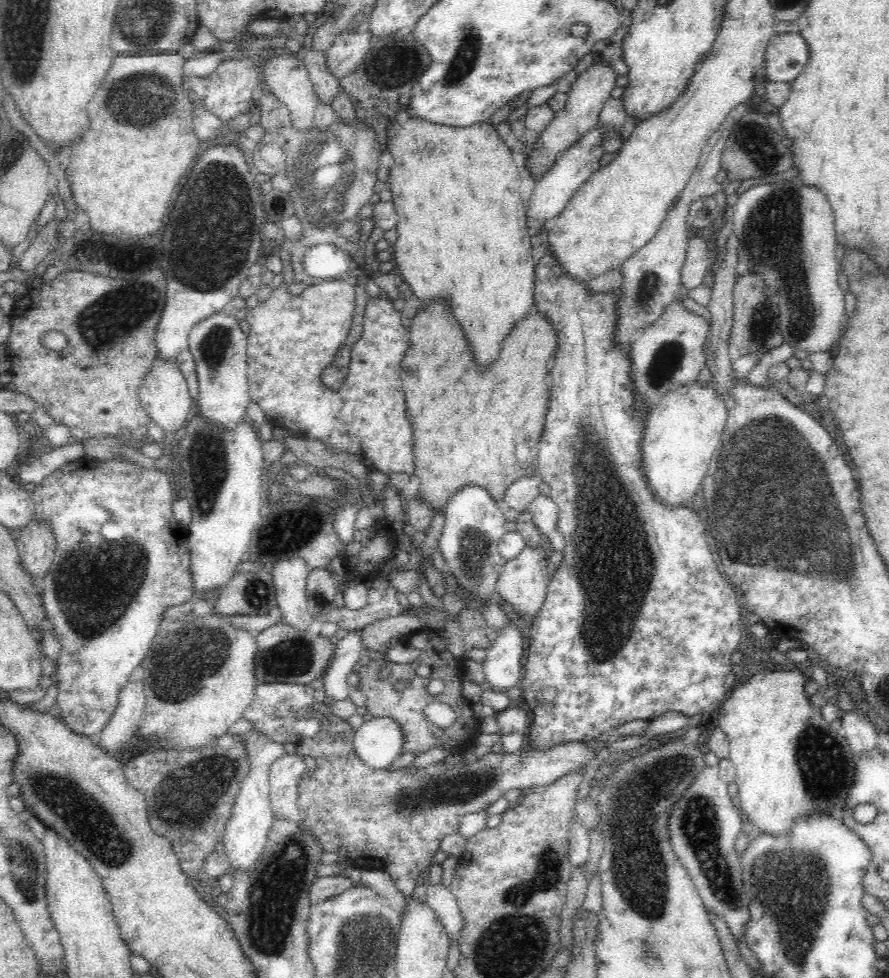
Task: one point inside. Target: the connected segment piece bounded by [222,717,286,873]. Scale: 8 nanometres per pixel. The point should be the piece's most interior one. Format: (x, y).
(245, 837)

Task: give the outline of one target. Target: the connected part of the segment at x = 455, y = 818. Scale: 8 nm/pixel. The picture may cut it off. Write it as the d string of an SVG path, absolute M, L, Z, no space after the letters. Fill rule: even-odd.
M320 716L320 720L322 720L322 728L316 736L302 738L297 742L296 752L298 755L302 756L312 756L314 760L316 760L316 768L314 769L314 775L312 777L308 776L308 773L304 771L297 784L297 804L299 807L299 818L302 819L308 831L312 834L312 836L318 840L318 842L323 847L323 850L326 852L337 852L338 846L340 844L345 844L347 850L347 854L345 855L350 865L354 866L356 864L353 861L353 858L373 858L376 859L373 862L374 867L386 868L387 871L391 874L397 889L406 897L410 897L414 888L416 888L416 878L422 874L428 866L432 866L434 863L432 862L432 857L438 852L438 848L440 843L443 841L444 837L448 835L456 833L458 830L458 824L460 822L460 818L462 816L466 816L466 814L478 813L486 811L487 808L500 799L506 792L518 788L528 788L533 786L543 786L547 787L549 784L552 784L558 778L562 778L565 774L573 773L578 769L584 770L584 766L588 764L588 766L592 766L592 762L597 762L598 752L592 751L588 745L580 742L568 742L568 744L562 744L558 746L553 746L547 749L542 750L534 750L530 749L526 752L522 752L519 749L512 748L511 751L506 753L491 753L489 751L484 750L482 752L482 756L476 760L476 762L472 761L469 764L463 764L462 761L457 766L452 765L442 765L441 763L431 764L426 766L426 768L422 768L419 770L412 769L412 767L406 767L406 769L402 771L388 771L386 769L373 769L372 767L364 764L362 760L358 758L358 755L354 752L353 749L353 735L354 730L350 727L347 720L343 720L342 718L337 718L336 716Z

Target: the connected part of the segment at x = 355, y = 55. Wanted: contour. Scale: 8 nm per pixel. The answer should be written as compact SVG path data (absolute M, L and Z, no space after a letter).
M344 31L340 33L333 45L324 53L328 73L332 73L338 82L353 73L364 60L374 40L370 31Z

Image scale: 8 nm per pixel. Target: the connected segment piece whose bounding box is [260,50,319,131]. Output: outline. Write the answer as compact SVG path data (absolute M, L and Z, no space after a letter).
M276 50L272 58L264 61L263 71L260 74L267 91L277 96L286 105L290 115L290 126L296 131L314 128L314 117L319 102L302 57L299 54L278 53Z

